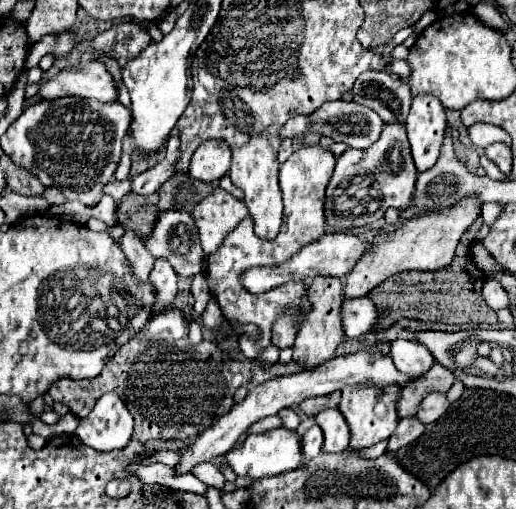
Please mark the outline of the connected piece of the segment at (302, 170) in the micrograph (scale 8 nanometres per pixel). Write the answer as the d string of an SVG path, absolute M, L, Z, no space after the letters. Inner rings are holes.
M305 146L297 152L293 152L279 170L279 186L281 186L281 194L283 194L283 224L281 230L277 234L277 238L273 240L261 240L259 236L255 236L253 232L253 218L245 216L235 230L231 230L225 240L221 242L221 246L207 256L205 260L205 278L209 282L211 288L211 296L217 298L223 316L229 322L231 328L231 338L237 340L239 350L245 354L245 358L257 358L269 344L271 344L271 332L273 332L273 322L283 316L285 312L297 312L303 292L305 292L305 284L297 282L297 280L289 280L281 286L275 286L263 294L253 294L243 286L243 274L249 268L255 266L279 266L283 262L287 262L293 254L299 252L301 246L307 246L311 242L317 242L323 234L325 234L325 212L323 212L323 204L325 204L325 190L327 184L331 180L335 168L335 156L319 146ZM233 322L237 324L247 324L253 322L259 326L261 330L261 342L253 342L249 336L245 334L235 334L233 332Z

